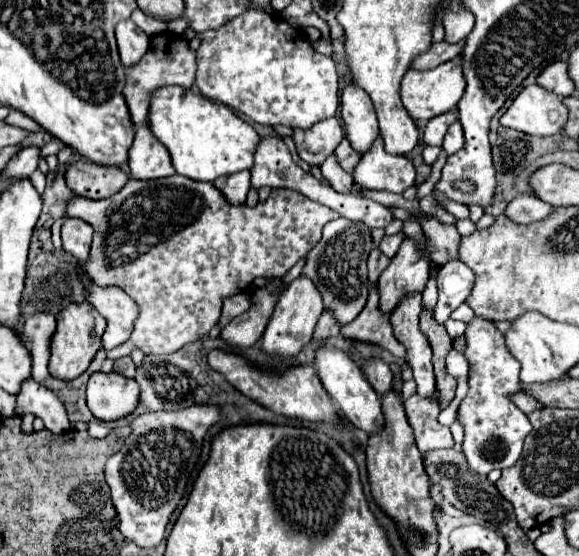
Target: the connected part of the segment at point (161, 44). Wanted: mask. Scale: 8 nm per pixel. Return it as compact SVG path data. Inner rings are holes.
M170 33L154 37L152 47L144 55L142 63L136 63L134 67L126 67L126 85L124 85L122 95L126 99L132 123L138 127L138 123L146 121L150 91L162 85L180 85L180 87L190 89L194 83L194 73L196 73L196 53L188 47L188 41Z

